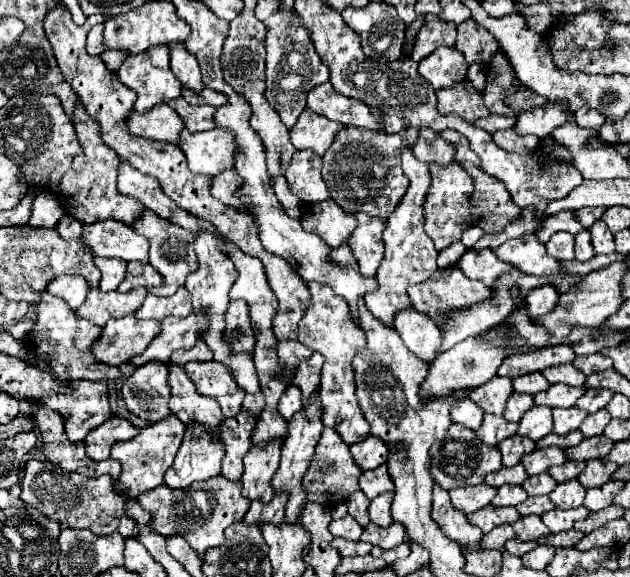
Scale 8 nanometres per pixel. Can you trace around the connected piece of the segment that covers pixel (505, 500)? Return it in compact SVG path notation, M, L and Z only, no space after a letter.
M505 484L497 490L497 496L493 498L493 506L517 506L519 502L525 502L527 500L527 494L523 492L521 486L511 486L511 484Z

